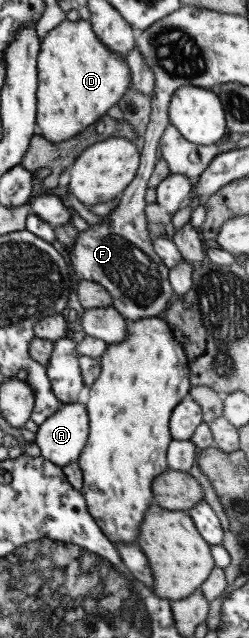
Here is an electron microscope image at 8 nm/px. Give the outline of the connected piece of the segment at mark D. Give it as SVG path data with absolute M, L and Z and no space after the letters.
M80 18L72 22L64 19L47 31L39 40L35 62L36 133L53 144L70 139L94 124L130 87L130 71L125 58L112 53L95 36L89 20Z

